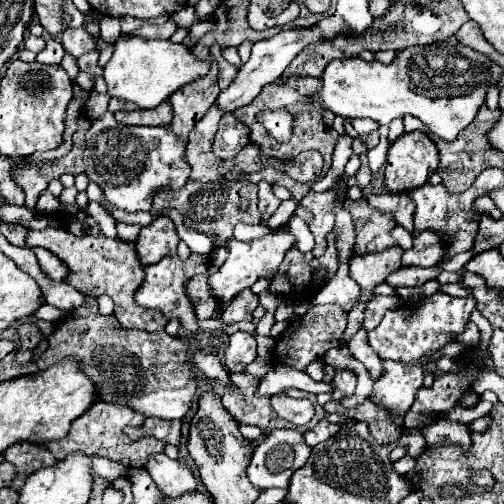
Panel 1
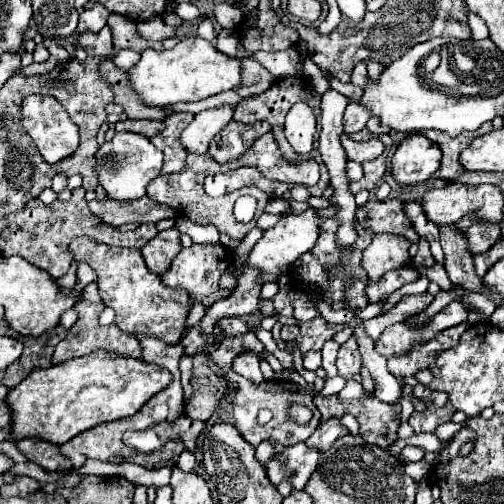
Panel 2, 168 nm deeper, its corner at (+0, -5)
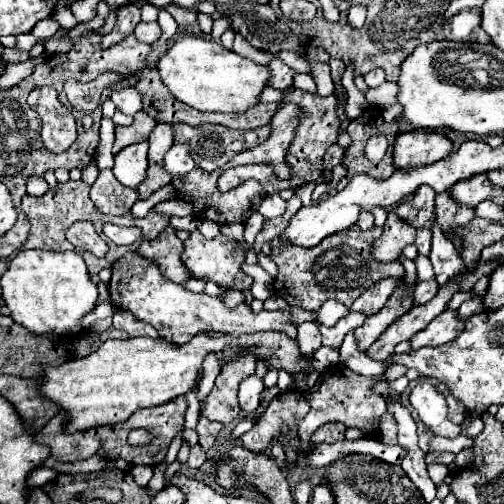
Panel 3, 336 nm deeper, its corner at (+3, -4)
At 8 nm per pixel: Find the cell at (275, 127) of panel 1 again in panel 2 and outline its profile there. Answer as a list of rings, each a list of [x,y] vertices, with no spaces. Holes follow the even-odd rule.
[[[231,121],[231,125],[227,125],[227,129],[223,129],[223,133],[217,133],[215,139],[209,145],[209,153],[217,163],[229,163],[239,159],[249,147],[251,143],[265,135],[271,129],[271,125],[267,121],[257,121],[253,125],[243,125],[237,121]]]

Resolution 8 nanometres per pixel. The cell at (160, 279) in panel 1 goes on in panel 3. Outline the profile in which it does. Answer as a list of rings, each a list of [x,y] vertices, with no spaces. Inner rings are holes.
[[[198,230],[190,232],[190,238],[184,242],[184,254],[182,254],[182,262],[192,272],[194,278],[212,280],[220,286],[230,286],[236,290],[244,290],[252,286],[252,278],[242,272],[244,258],[246,258],[246,248],[242,242],[236,242],[222,234],[216,238],[204,238]]]

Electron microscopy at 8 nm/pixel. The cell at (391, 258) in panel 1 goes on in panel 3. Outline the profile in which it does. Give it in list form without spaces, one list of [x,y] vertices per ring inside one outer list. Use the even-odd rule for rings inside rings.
[[[388,210],[388,220],[384,224],[384,234],[376,244],[372,244],[372,256],[378,262],[394,262],[402,254],[402,248],[412,244],[416,228],[406,224],[398,214]]]

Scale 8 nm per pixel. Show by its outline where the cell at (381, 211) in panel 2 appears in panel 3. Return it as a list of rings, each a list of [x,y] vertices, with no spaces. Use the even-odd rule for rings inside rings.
[[[420,188],[412,200],[398,204],[394,210],[396,214],[410,222],[414,228],[424,228],[428,224],[428,228],[432,228],[436,216],[434,216],[434,196],[436,192],[432,192],[432,188]]]

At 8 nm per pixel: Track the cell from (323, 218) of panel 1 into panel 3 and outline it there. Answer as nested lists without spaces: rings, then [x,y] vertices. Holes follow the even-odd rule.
[[[358,226],[344,230],[336,236],[324,238],[316,248],[288,246],[288,248],[272,248],[270,260],[278,266],[278,276],[274,278],[274,292],[290,306],[298,306],[304,310],[318,310],[326,300],[340,300],[344,306],[352,306],[352,302],[370,286],[374,286],[382,278],[402,278],[404,268],[400,262],[382,264],[372,258],[372,242],[380,238],[382,228],[374,228],[362,232]]]

